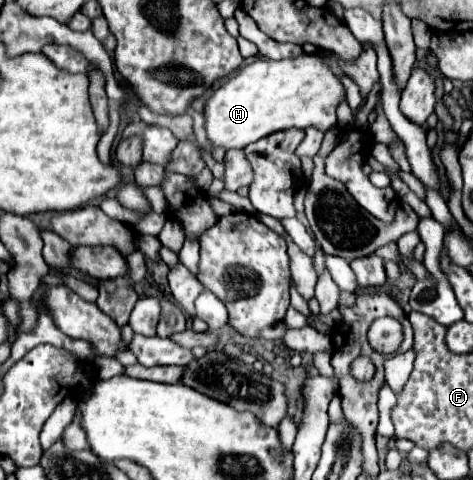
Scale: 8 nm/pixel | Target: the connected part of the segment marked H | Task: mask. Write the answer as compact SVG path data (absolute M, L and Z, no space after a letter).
M302 55L280 61L270 59L254 59L242 69L234 71L222 87L218 87L212 97L206 101L204 117L206 117L206 133L214 147L226 149L244 149L246 145L284 129L308 129L314 127L318 131L328 131L336 125L336 107L346 99L346 87L340 77L326 65L326 61L318 55Z

